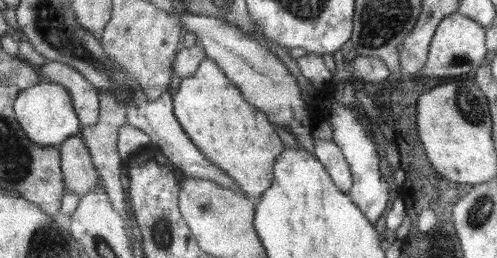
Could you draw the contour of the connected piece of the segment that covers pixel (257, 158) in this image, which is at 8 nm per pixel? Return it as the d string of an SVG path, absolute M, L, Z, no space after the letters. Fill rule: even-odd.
M205 58L194 75L182 78L178 93L173 98L176 114L193 143L214 164L237 180L248 198L259 200L274 180L274 161L284 149L276 126L245 99L237 85L232 84L212 59Z

